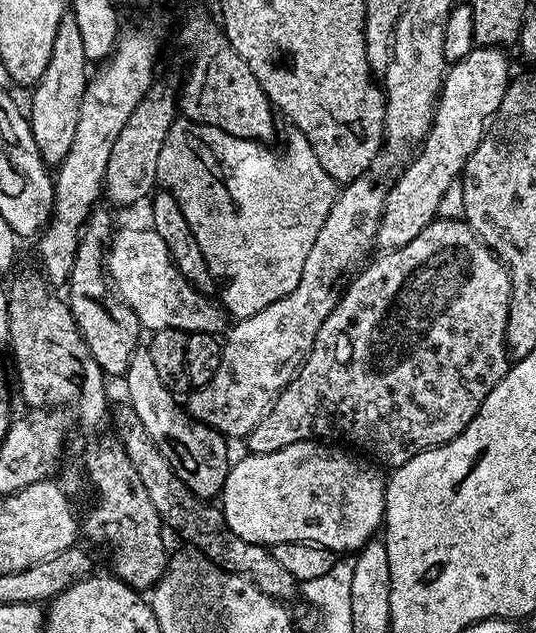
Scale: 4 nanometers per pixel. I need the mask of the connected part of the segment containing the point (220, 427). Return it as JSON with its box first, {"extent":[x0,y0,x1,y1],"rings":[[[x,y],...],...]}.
{"extent":[188,168,388,439],"rings":[[[371,168],[369,173],[339,188],[332,211],[328,211],[328,219],[324,219],[324,227],[320,227],[316,240],[308,247],[300,283],[296,283],[288,295],[278,297],[276,303],[268,303],[264,311],[235,320],[225,330],[216,375],[212,375],[207,385],[189,394],[188,412],[194,420],[227,439],[244,439],[296,376],[312,351],[324,319],[328,319],[336,307],[340,296],[337,285],[343,284],[342,276],[353,274],[371,256],[370,248],[375,248],[388,188],[388,177],[386,181],[385,171],[378,168]]]}

